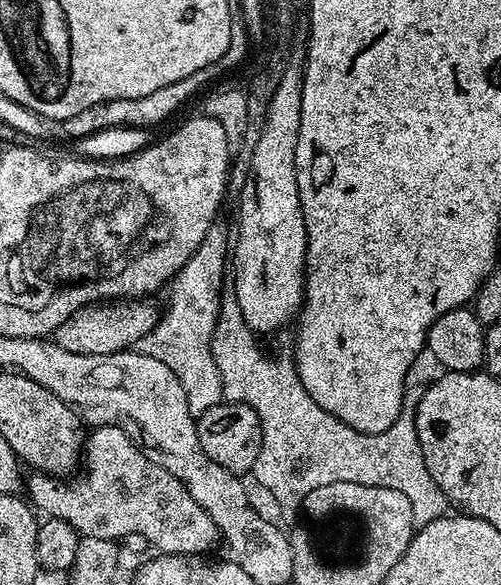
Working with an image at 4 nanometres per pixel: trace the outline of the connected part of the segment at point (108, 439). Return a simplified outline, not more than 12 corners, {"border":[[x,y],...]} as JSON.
{"border":[[94,428],[79,480],[28,500],[79,537],[206,554],[212,518],[129,431]]}

